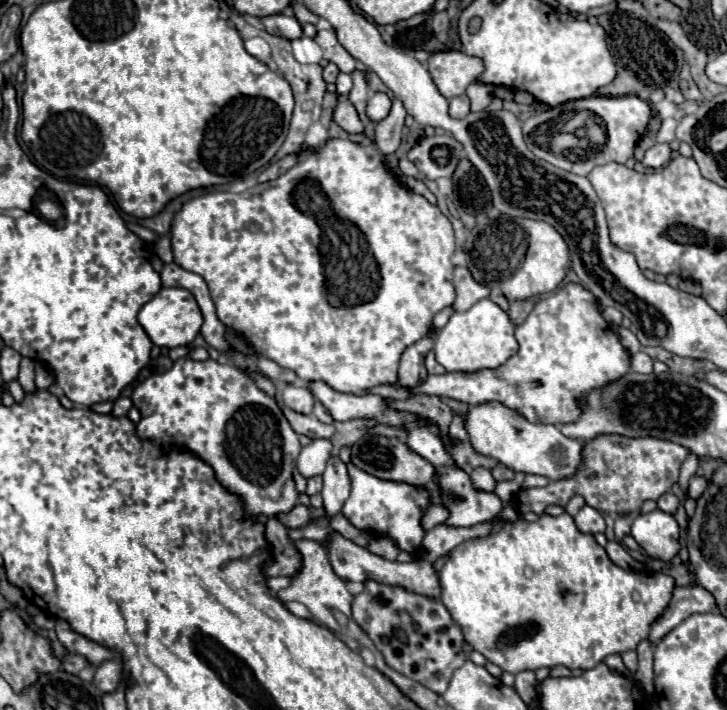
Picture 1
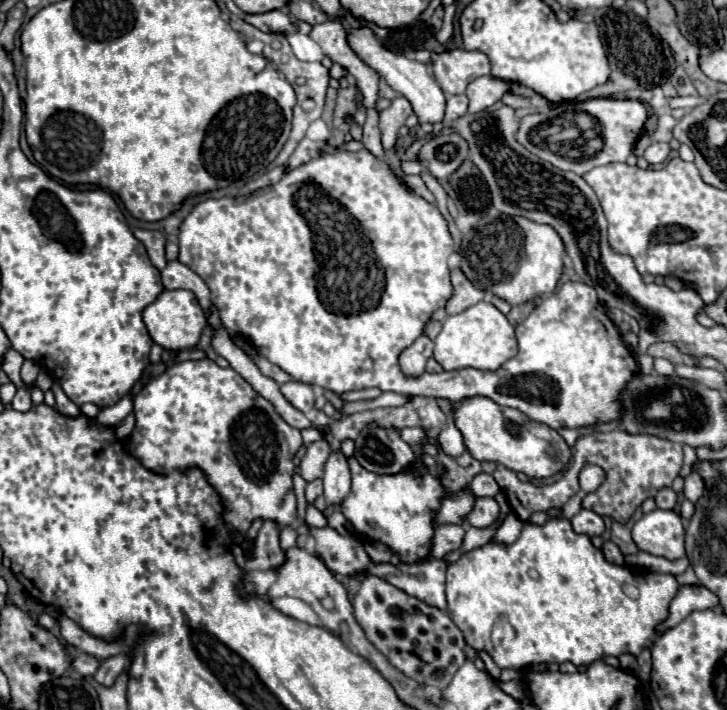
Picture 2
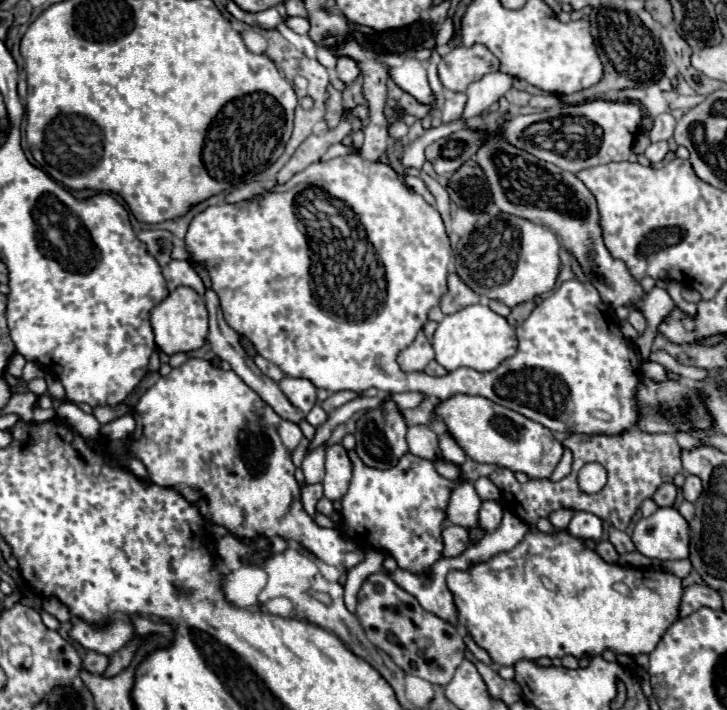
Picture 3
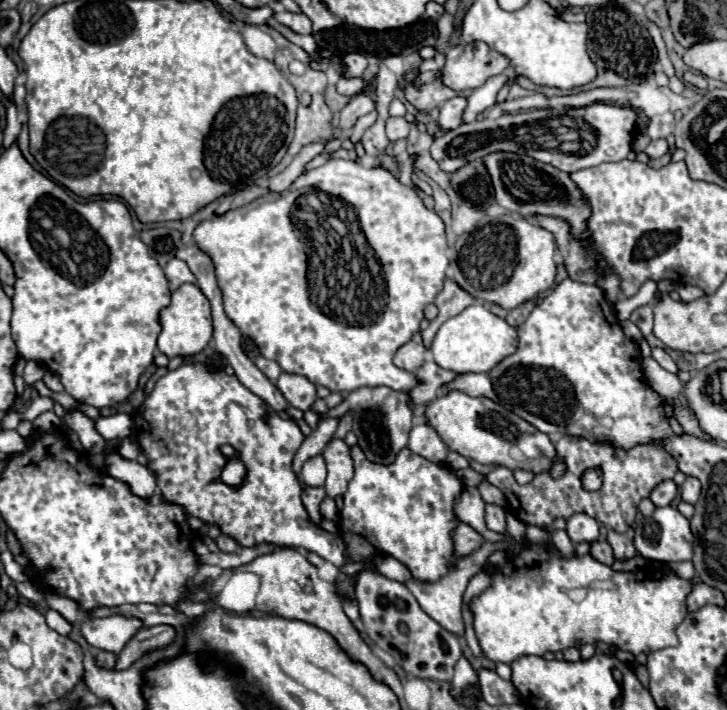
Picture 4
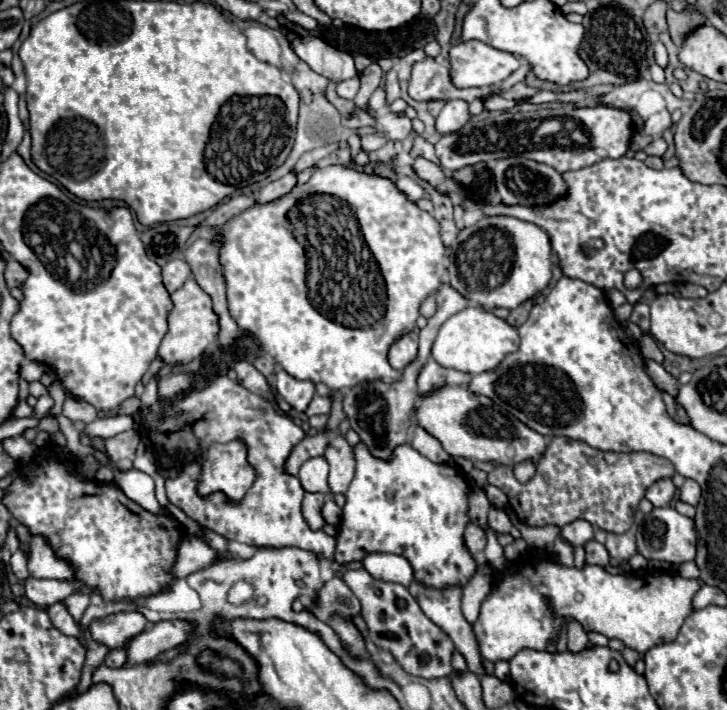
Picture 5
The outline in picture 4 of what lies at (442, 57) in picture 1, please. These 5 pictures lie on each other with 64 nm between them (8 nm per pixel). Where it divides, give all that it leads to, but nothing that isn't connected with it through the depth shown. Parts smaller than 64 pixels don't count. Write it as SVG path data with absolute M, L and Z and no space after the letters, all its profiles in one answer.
M472 42L450 48L440 74L444 86L464 92L482 86L490 76L502 74L506 68L510 68L506 56L490 50L484 42Z

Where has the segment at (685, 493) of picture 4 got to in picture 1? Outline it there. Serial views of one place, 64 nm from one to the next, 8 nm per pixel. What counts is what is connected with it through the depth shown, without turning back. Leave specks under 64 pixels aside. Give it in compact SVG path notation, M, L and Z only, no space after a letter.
M692 476L690 478L690 498L698 498L704 490L706 490L706 486L708 486L708 480L706 478L702 478L702 476Z

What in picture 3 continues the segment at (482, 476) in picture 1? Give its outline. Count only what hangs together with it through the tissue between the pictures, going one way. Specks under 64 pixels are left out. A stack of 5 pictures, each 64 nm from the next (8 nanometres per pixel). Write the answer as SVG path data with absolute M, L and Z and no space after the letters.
M478 478L474 482L474 488L476 488L476 494L482 498L482 500L500 500L500 490L496 488L496 484L490 480L490 478Z

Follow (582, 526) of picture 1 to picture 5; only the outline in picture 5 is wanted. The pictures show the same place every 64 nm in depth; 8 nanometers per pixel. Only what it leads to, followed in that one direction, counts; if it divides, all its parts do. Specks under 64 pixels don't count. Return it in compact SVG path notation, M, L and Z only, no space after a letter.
M574 520L566 524L560 532L572 546L584 546L588 540L594 538L594 526L590 526L588 520Z

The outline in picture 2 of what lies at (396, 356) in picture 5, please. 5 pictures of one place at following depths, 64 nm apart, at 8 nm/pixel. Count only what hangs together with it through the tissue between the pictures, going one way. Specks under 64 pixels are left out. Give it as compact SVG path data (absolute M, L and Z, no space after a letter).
M424 334L412 346L408 346L400 354L400 370L404 372L404 376L414 376L414 378L422 376L426 360L432 356L432 350L434 342Z

